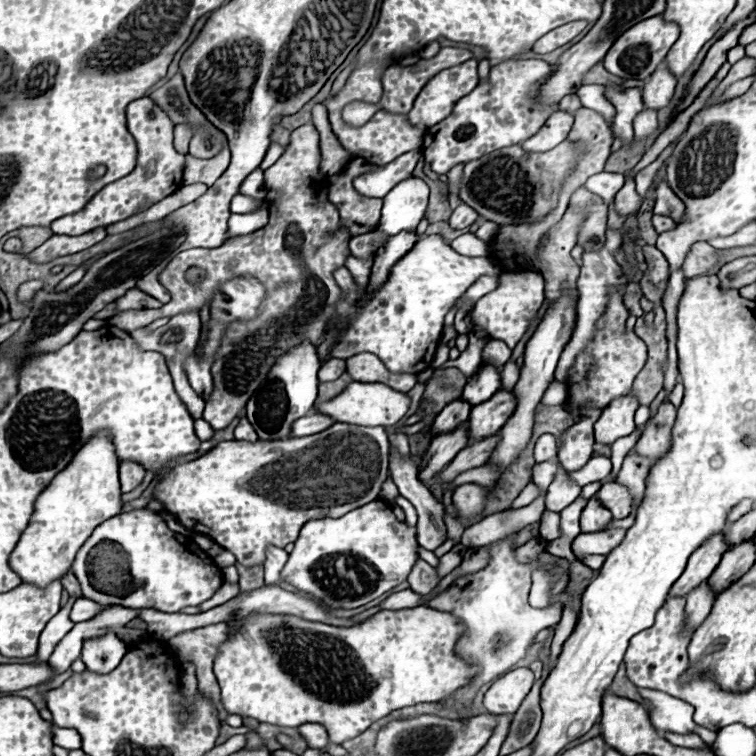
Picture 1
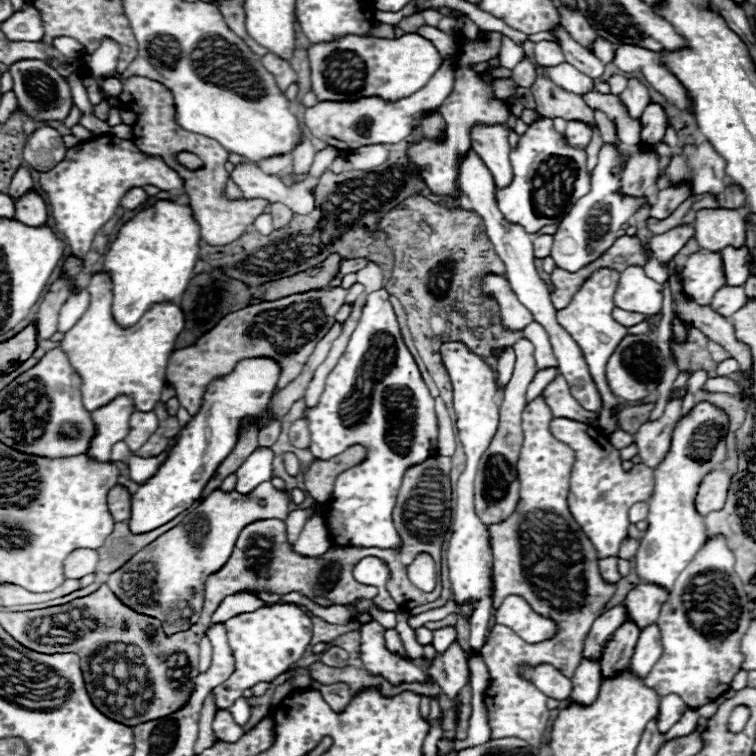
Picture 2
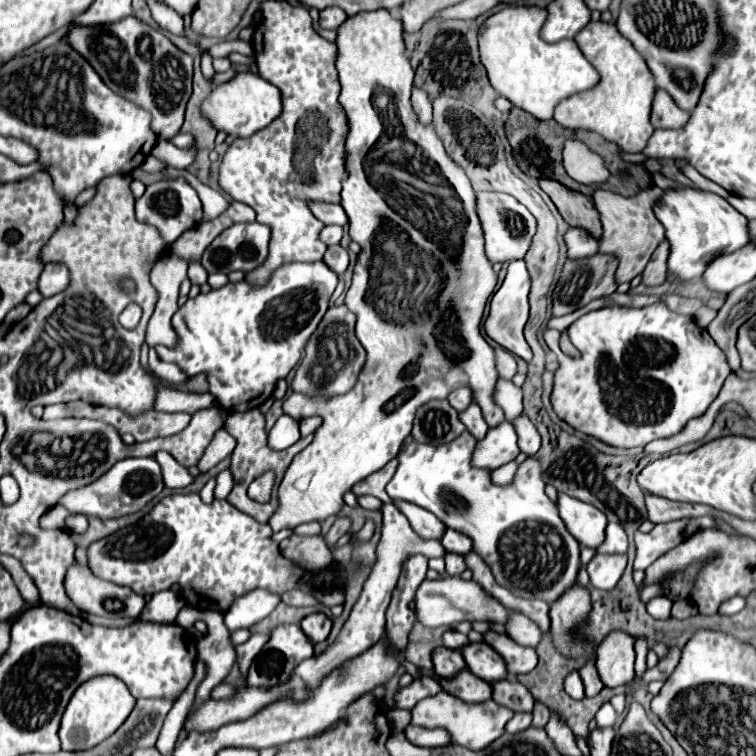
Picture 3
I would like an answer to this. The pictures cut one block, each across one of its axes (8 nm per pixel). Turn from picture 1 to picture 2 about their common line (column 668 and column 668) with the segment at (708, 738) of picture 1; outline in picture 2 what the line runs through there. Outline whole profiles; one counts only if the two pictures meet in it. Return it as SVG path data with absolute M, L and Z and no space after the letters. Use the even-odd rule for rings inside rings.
M668 694L664 698L660 698L660 714L658 714L658 730L662 734L666 734L678 720L680 716L688 710L688 706L684 706L682 698L676 694Z

